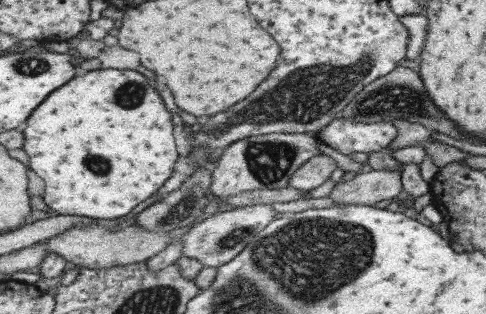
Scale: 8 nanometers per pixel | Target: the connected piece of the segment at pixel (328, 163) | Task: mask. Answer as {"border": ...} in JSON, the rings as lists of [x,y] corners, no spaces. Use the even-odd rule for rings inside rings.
{"border":[[[322,154],[302,166],[292,177],[291,185],[303,191],[314,190],[326,184],[336,170],[338,170],[336,158]]]}

